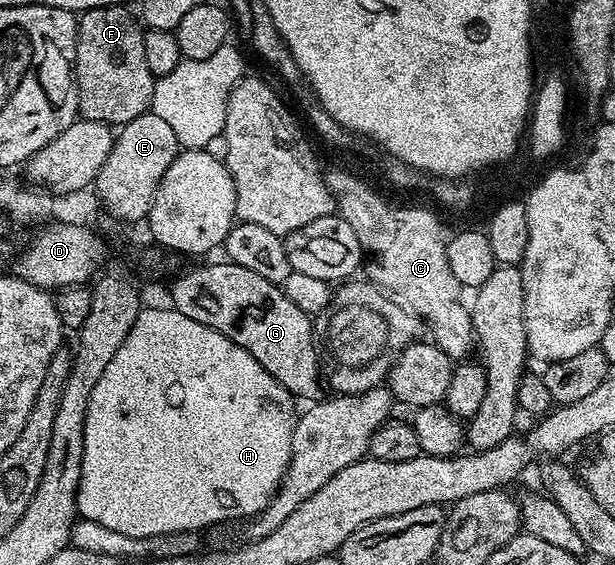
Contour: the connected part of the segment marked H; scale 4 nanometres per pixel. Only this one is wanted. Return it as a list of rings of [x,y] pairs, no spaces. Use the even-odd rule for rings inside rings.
[[[173,307],[143,308],[136,323],[132,323],[132,331],[128,331],[124,343],[120,343],[120,351],[116,351],[116,355],[112,355],[112,363],[104,367],[104,375],[100,375],[86,408],[84,459],[78,488],[79,514],[111,528],[112,531],[134,537],[202,531],[205,530],[205,525],[214,525],[217,521],[228,520],[229,517],[253,518],[269,505],[270,498],[277,493],[278,486],[282,483],[286,468],[290,466],[290,448],[296,420],[294,405],[295,398],[290,396],[288,390],[276,383],[276,379],[272,379],[272,375],[268,375],[268,371],[264,371],[264,367],[260,367],[260,363],[256,363],[256,359],[252,359],[252,355],[248,355],[244,347],[220,335],[220,331],[204,323],[196,323],[196,319],[188,319],[188,315],[180,315],[180,311]]]

